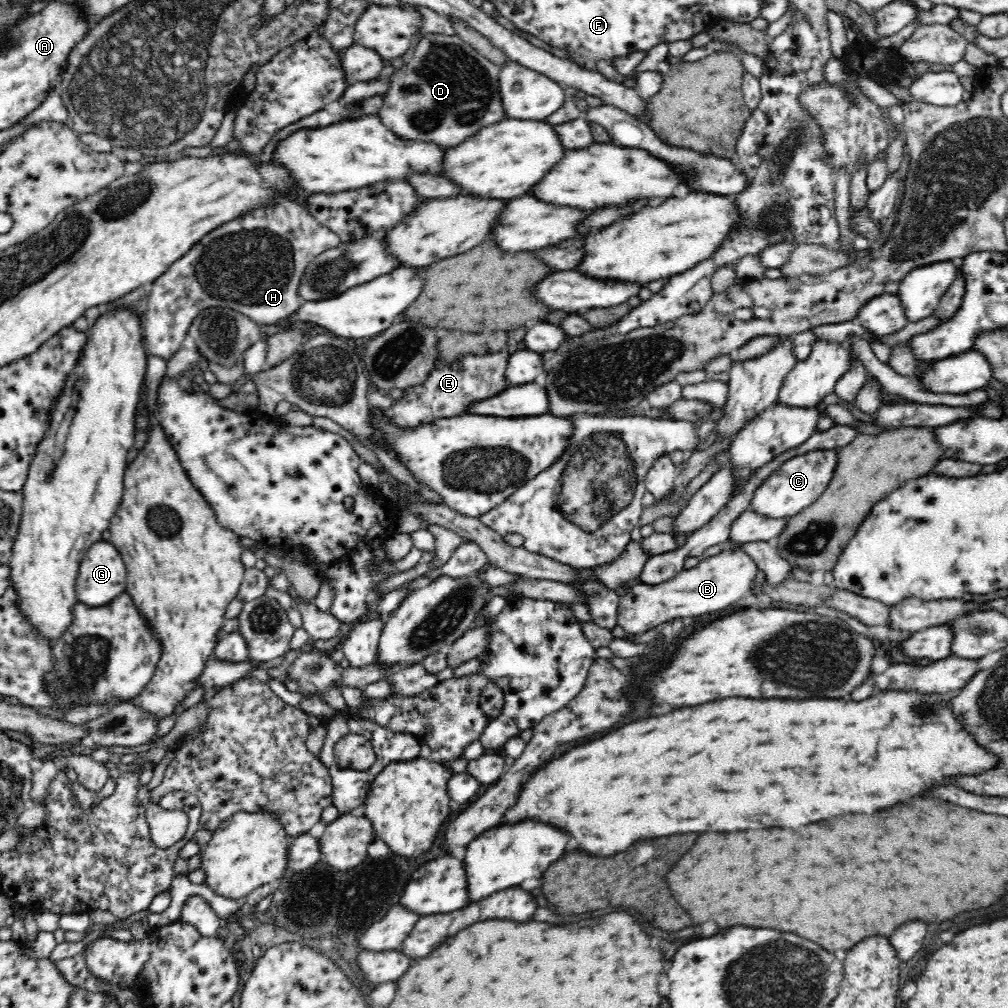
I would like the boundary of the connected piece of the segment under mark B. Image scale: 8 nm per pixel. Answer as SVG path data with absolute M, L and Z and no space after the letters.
M728 540L730 547L713 556L704 556L692 569L683 569L672 580L657 585L633 583L621 592L617 610L617 626L626 632L642 634L661 622L670 622L678 616L692 618L728 608L749 594L759 568L751 556L743 551L743 544Z

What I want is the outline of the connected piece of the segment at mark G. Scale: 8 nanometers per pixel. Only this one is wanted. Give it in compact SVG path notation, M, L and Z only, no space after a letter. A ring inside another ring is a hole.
M110 541L95 542L79 564L76 594L79 602L100 607L118 598L124 590L126 568Z

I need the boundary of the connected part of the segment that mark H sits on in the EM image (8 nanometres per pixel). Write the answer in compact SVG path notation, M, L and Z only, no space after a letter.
M282 197L272 208L260 208L212 230L164 274L150 284L142 314L146 353L168 362L182 347L192 321L210 307L235 310L260 324L274 324L296 312L307 300L299 295L306 268L324 251L336 248L340 238L314 219L295 199Z

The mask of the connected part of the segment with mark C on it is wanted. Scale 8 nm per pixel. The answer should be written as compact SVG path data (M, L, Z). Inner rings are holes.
M816 449L797 457L792 457L777 468L754 493L751 509L772 518L794 516L810 506L828 488L834 478L838 453L834 449Z

